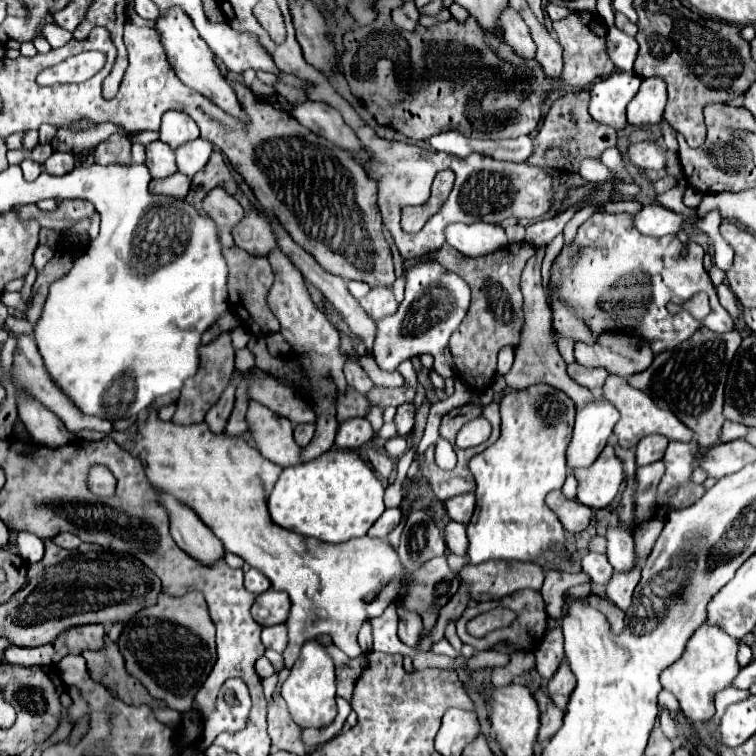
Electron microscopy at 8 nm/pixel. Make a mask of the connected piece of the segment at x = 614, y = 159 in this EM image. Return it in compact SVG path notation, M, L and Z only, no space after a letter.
M606 149L604 153L602 153L602 163L604 165L608 165L610 169L612 169L612 173L616 175L616 179L626 179L628 177L628 173L624 171L624 161L622 161L622 155L620 155L620 151L618 149Z

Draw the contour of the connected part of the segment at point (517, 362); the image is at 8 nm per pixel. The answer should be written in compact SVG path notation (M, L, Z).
M544 249L536 251L536 257L532 257L524 271L522 271L522 295L524 295L524 329L522 329L522 343L518 343L516 347L516 355L514 355L514 365L512 369L504 375L508 387L512 389L526 389L530 385L536 383L548 383L560 391L564 391L574 403L576 407L582 407L586 401L590 401L590 397L594 397L588 389L580 387L578 383L574 383L568 373L566 373L566 363L558 353L556 347L556 333L552 327L552 311L546 305L546 297L544 297L544 289L542 289L542 279L540 279L540 265L544 259Z

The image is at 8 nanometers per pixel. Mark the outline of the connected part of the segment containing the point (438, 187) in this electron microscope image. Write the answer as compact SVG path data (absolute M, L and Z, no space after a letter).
M444 169L444 171L438 172L436 177L434 177L434 183L432 183L432 197L422 207L418 207L418 219L410 221L408 213L404 213L404 209L402 209L402 223L408 223L410 229L414 229L414 227L420 229L424 225L424 221L432 213L436 213L440 209L440 205L446 201L446 197L450 195L450 189L454 185L454 181L455 174L451 170Z

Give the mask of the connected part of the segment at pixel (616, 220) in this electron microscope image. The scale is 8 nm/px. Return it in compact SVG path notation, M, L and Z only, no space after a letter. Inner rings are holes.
M628 213L592 215L580 225L574 243L566 249L572 259L572 267L562 273L562 281L556 285L556 291L586 323L590 337L606 331L608 327L632 329L634 335L650 341L654 353L674 349L698 327L708 327L716 333L732 331L734 321L718 303L716 289L702 267L704 249L690 243L686 257L682 257L680 251L682 243L676 235L646 237L634 227L632 215ZM698 291L704 291L710 297L712 307L710 315L702 319L702 323L684 309L678 313L670 313L666 309L668 303L682 305Z

